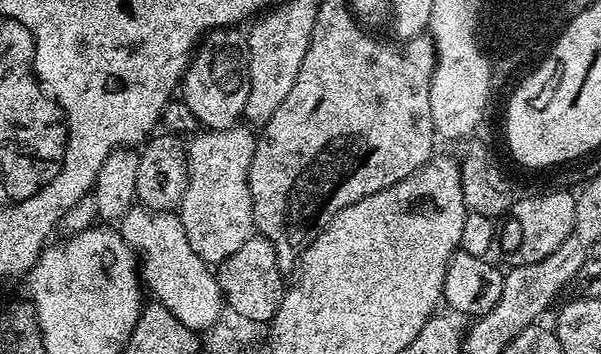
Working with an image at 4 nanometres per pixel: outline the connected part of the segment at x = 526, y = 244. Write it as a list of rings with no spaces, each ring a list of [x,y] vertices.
[[[546,191],[543,195],[530,195],[527,199],[522,199],[522,197],[515,198],[513,202],[513,207],[509,210],[508,214],[505,216],[504,222],[506,224],[501,224],[500,234],[496,239],[497,250],[502,250],[502,255],[507,259],[507,264],[510,267],[519,267],[520,265],[532,265],[532,261],[544,261],[544,257],[548,257],[548,253],[553,253],[556,248],[564,242],[564,237],[568,237],[572,233],[572,225],[576,221],[576,205],[574,204],[574,195],[571,192],[566,191]]]

